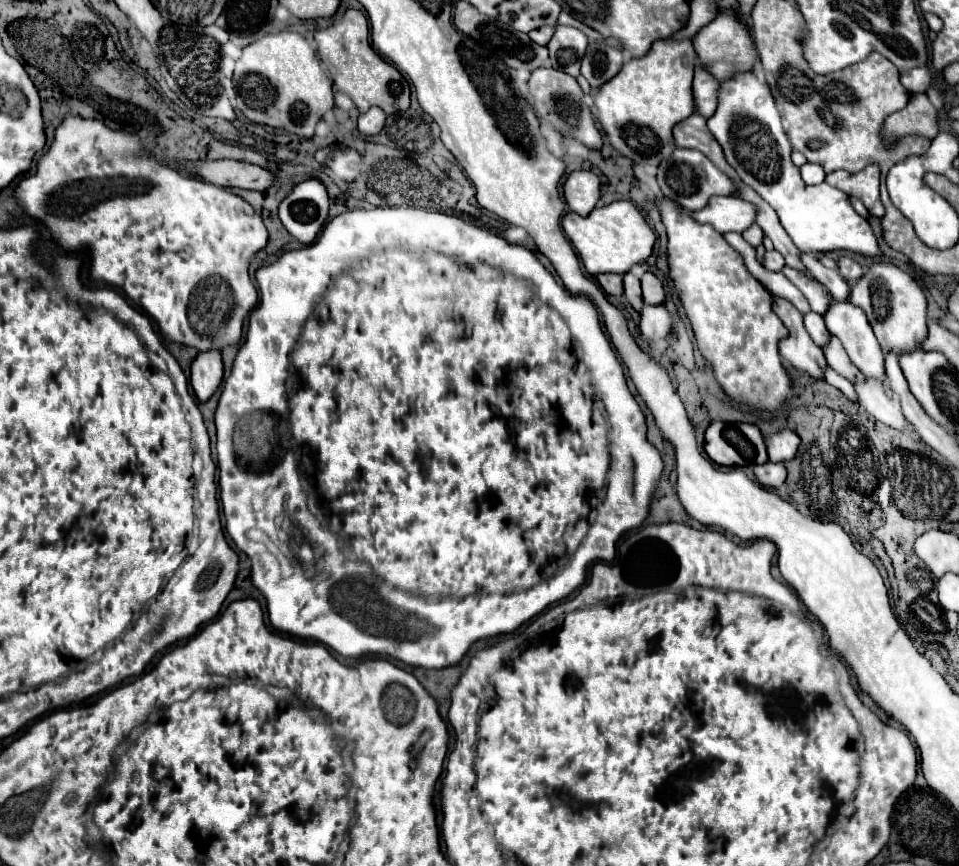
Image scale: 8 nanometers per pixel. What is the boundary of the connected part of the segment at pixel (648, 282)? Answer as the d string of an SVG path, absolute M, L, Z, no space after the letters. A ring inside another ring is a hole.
M644 273L642 275L642 293L644 293L644 301L648 305L660 305L660 303L666 301L664 285L654 273Z

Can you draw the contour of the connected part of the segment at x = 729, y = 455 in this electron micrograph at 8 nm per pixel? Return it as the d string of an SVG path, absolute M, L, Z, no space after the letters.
M718 421L718 423L712 423L708 429L706 429L706 443L704 443L704 449L708 453L708 457L718 463L718 465L726 465L726 467L734 467L734 465L746 465L744 457L740 455L740 451L724 439L722 431L724 431L724 423Z

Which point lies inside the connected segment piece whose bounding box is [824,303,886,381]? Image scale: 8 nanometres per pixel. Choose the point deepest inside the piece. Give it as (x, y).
(848, 323)

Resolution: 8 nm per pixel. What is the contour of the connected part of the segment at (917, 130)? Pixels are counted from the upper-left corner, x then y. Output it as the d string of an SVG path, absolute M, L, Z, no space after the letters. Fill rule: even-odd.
M924 93L912 95L906 109L896 111L886 119L884 131L890 139L902 135L922 135L934 139L934 135L938 135L938 111Z

